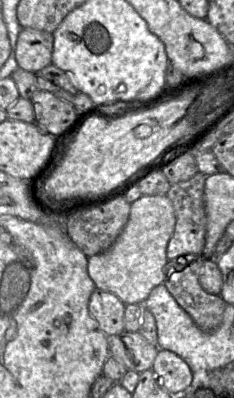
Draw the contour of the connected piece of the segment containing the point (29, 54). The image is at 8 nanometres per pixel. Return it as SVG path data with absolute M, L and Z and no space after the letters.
M22 28L17 38L16 61L19 68L38 73L52 64L53 33Z

